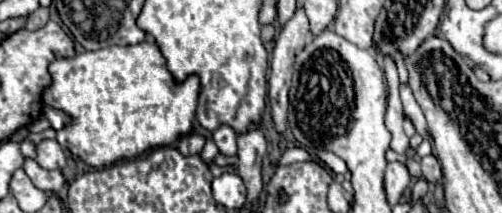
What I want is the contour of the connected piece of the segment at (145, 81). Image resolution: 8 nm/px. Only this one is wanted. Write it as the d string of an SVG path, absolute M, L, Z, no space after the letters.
M144 41L138 45L114 45L96 51L76 52L68 59L56 59L48 67L52 83L44 89L42 101L70 117L70 123L58 131L56 141L68 149L74 157L80 157L92 167L106 167L120 159L136 157L148 149L172 145L178 137L192 131L194 111L198 103L198 77L188 77L182 85L174 83L166 61L154 41Z

